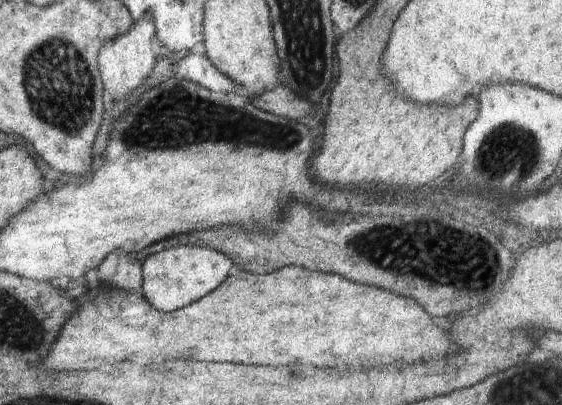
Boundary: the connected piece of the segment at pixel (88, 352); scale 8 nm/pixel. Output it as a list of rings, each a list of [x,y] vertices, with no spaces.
[[[286,266],[273,272],[273,274],[265,274],[265,276],[255,276],[255,274],[247,274],[237,270],[237,274],[231,274],[215,292],[211,292],[209,296],[201,298],[199,302],[183,308],[183,310],[173,311],[172,313],[157,312],[150,302],[145,300],[141,290],[132,293],[126,293],[116,288],[105,287],[100,282],[97,284],[82,283],[85,287],[94,286],[93,290],[77,299],[79,302],[79,312],[75,316],[69,318],[69,322],[65,324],[63,332],[59,334],[57,342],[53,344],[51,354],[45,360],[45,368],[53,368],[53,370],[89,370],[89,368],[99,368],[101,364],[113,364],[113,362],[139,362],[139,364],[153,364],[153,362],[165,362],[165,360],[177,360],[177,358],[191,358],[191,360],[205,360],[205,362],[241,362],[241,364],[267,364],[267,366],[289,366],[289,364],[303,364],[303,366],[345,366],[349,364],[349,358],[365,358],[365,360],[377,360],[383,356],[389,358],[403,358],[403,360],[431,360],[431,358],[445,358],[451,354],[458,354],[460,348],[457,344],[445,334],[445,330],[437,328],[431,322],[431,316],[411,298],[401,298],[395,296],[387,290],[375,288],[375,286],[361,286],[361,284],[353,284],[347,282],[341,276],[333,276],[333,274],[321,274],[321,272],[309,272],[305,268],[299,266]]]

